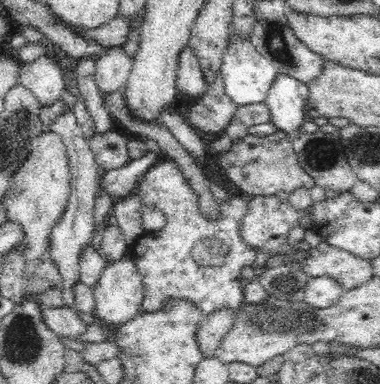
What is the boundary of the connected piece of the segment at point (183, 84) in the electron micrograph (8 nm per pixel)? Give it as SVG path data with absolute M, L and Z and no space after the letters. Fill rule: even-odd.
M186 44L180 52L180 59L177 71L177 89L182 90L191 98L200 99L207 91L208 85L204 80L202 68L194 54L194 50L190 48L190 44Z

